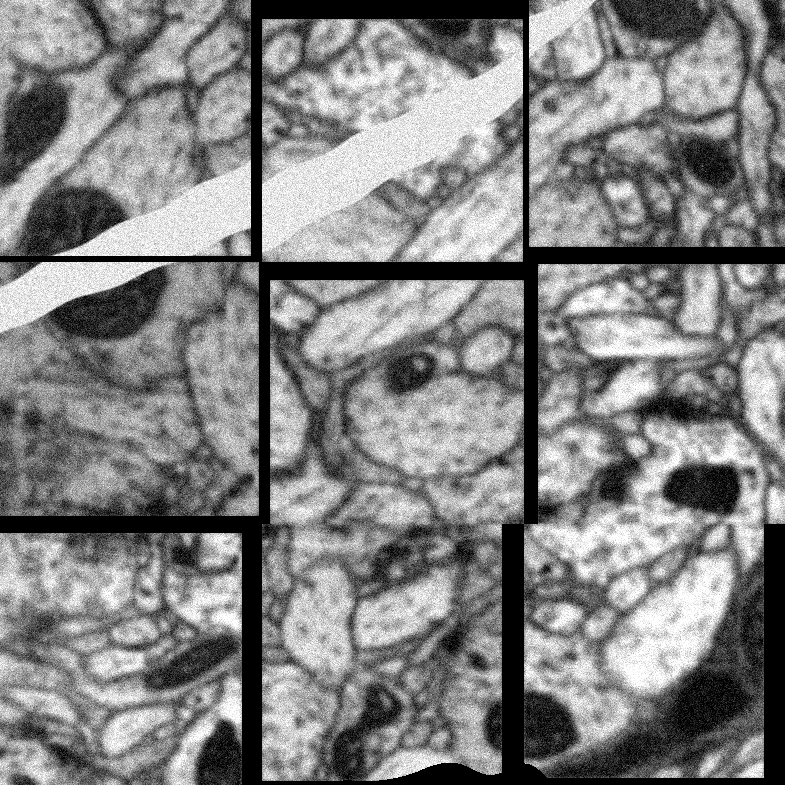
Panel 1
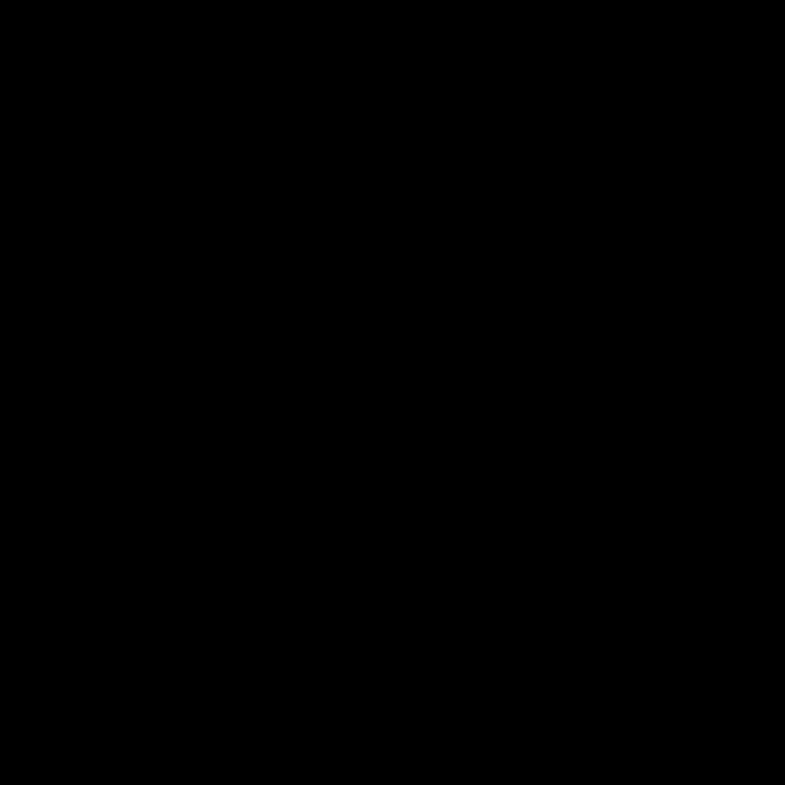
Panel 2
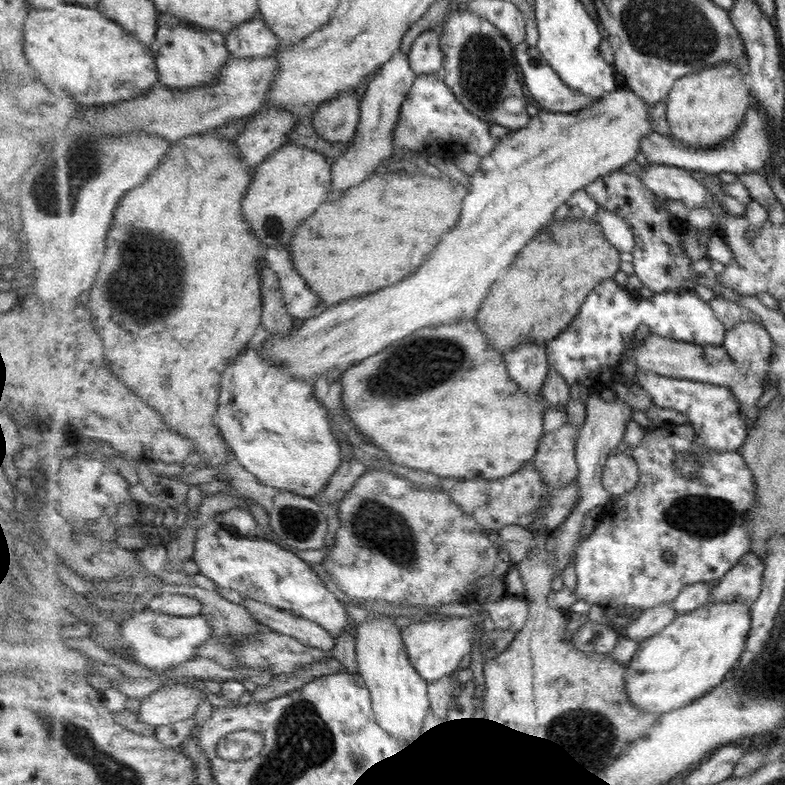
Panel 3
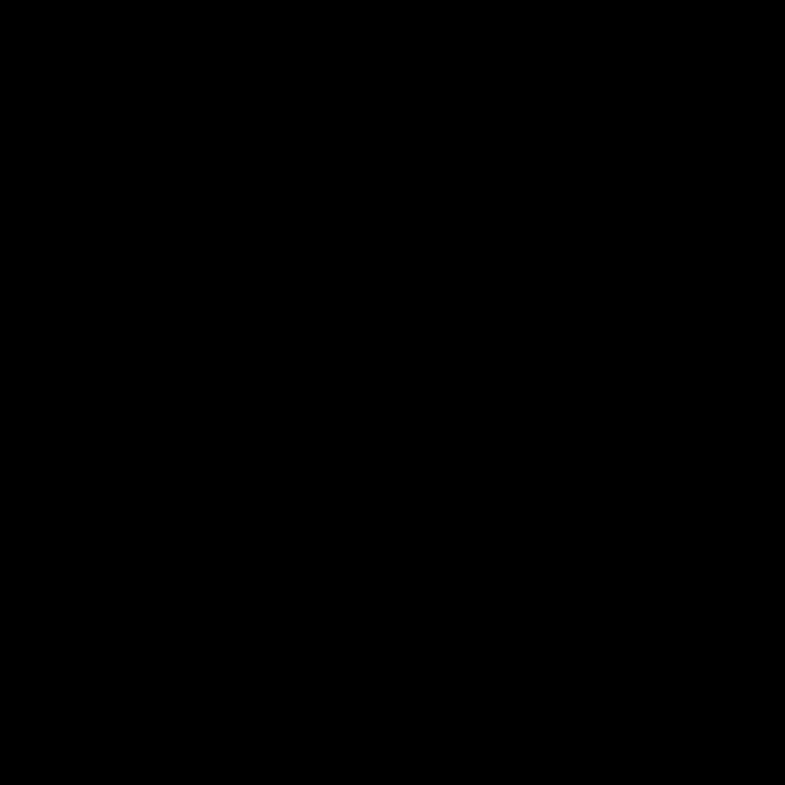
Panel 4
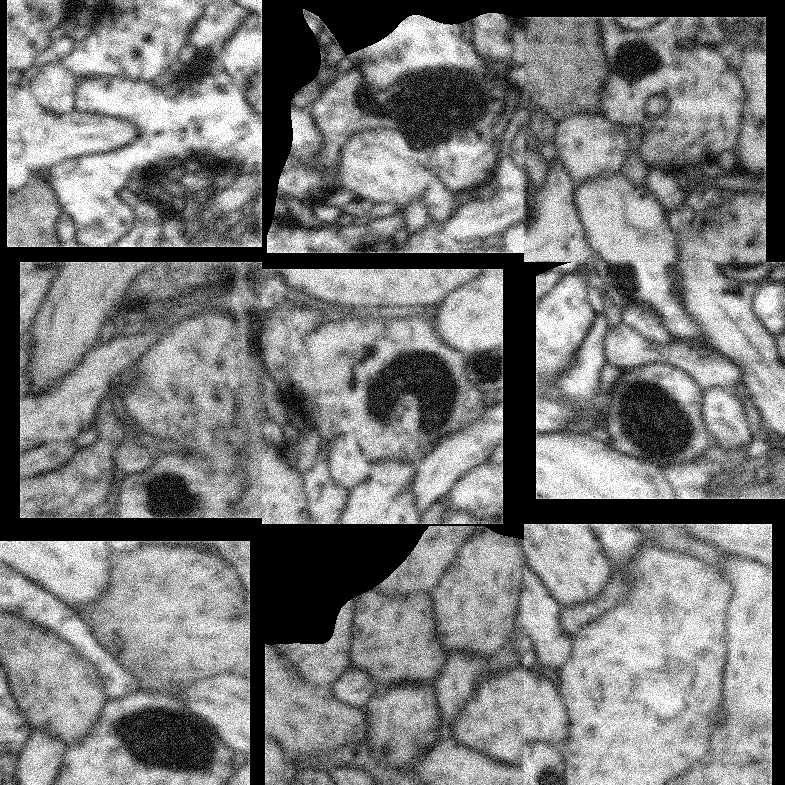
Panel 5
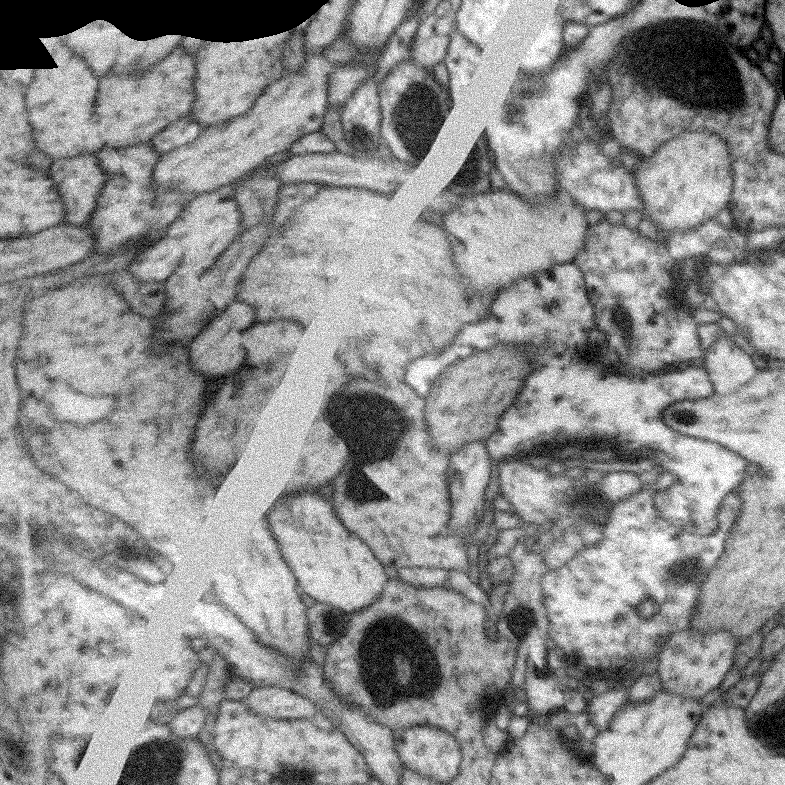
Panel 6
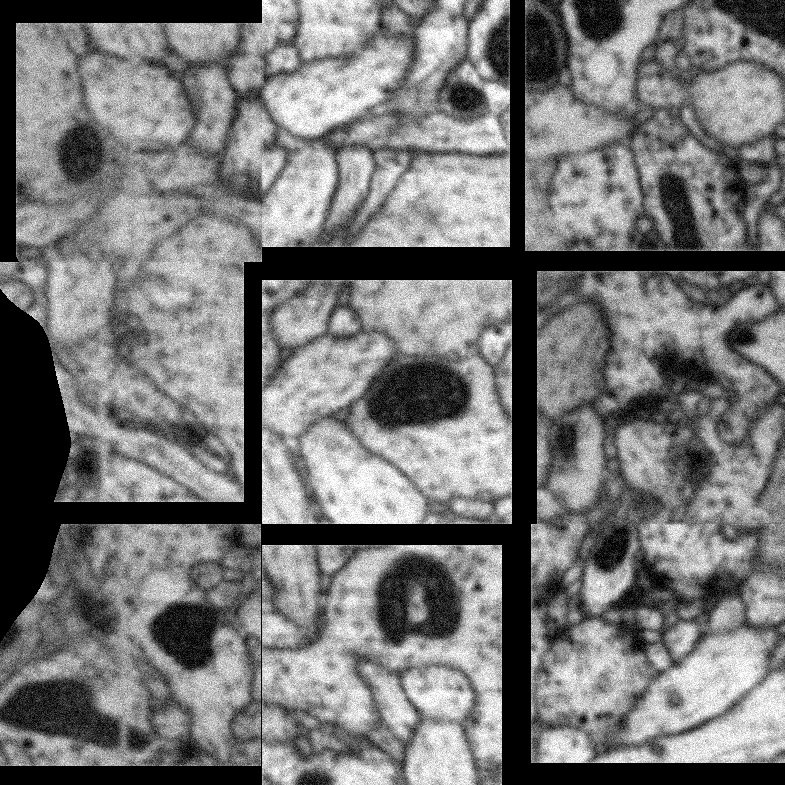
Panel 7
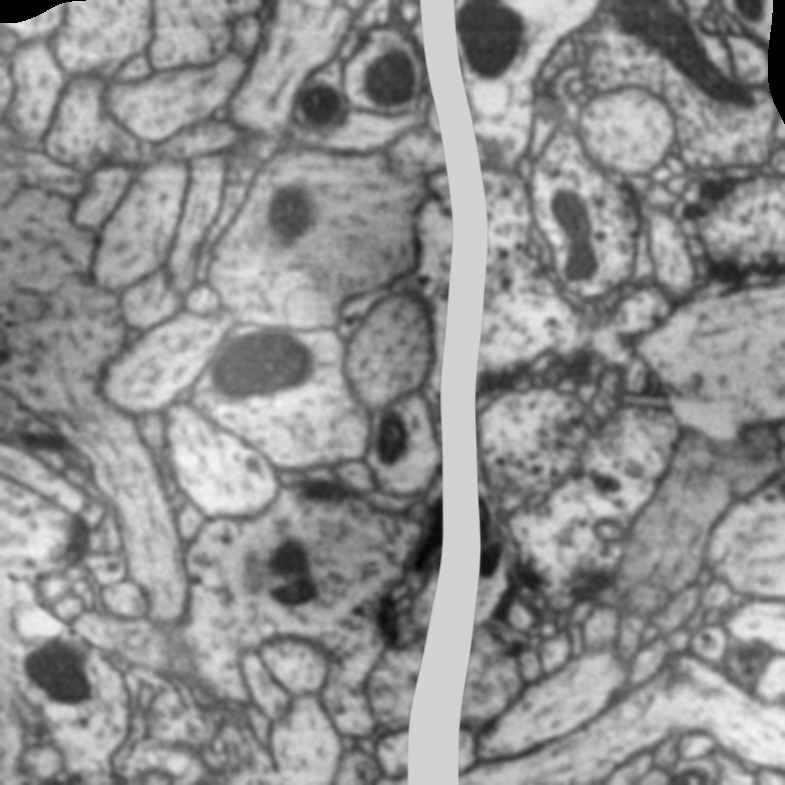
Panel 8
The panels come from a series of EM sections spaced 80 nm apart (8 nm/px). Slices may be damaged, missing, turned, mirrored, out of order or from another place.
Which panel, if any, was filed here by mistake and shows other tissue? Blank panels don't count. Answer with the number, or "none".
none

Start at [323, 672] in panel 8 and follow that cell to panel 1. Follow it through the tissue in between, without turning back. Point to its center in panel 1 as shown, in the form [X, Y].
[401, 612]

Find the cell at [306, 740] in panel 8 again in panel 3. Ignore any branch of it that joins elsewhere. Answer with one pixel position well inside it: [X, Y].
[401, 698]

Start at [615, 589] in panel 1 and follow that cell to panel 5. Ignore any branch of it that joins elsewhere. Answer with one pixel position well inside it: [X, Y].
[659, 181]

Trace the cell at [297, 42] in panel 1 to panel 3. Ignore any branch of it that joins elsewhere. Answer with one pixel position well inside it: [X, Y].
[339, 121]

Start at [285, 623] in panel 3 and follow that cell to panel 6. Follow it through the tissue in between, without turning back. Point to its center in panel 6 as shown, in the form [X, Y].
[276, 703]

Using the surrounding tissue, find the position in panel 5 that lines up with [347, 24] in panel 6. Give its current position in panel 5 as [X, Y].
[721, 339]

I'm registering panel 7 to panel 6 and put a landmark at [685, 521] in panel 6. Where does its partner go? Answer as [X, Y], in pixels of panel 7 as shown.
[734, 444]

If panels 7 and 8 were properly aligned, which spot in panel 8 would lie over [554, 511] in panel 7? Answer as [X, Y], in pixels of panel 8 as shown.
[383, 486]

